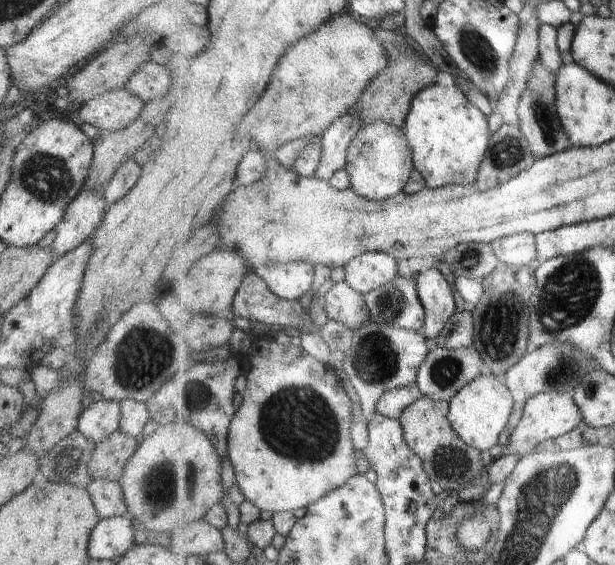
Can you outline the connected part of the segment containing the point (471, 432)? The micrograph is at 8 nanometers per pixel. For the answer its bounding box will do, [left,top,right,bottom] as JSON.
[448,371,515,452]

